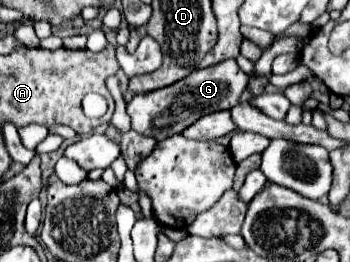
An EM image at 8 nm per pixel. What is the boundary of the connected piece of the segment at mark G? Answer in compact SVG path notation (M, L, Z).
M235 59L221 61L207 69L197 69L179 83L163 87L159 91L149 91L147 95L139 93L127 103L127 113L131 115L131 127L141 135L151 135L157 141L163 141L175 133L181 133L185 127L195 123L207 113L221 109L231 109L239 103L239 95L249 85L249 77L239 69Z

